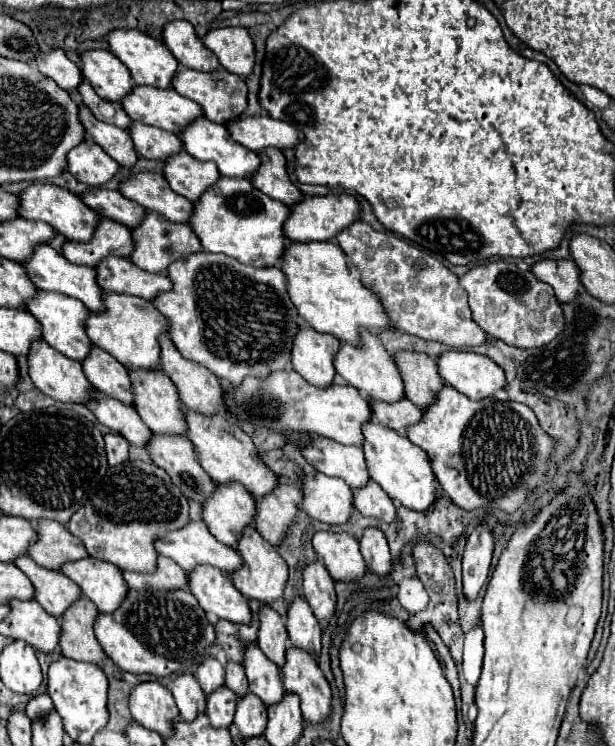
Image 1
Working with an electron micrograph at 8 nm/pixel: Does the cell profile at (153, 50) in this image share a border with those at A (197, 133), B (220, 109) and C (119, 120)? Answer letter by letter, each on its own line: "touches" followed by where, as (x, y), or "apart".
A: apart
B: touches (172, 76)
C: apart

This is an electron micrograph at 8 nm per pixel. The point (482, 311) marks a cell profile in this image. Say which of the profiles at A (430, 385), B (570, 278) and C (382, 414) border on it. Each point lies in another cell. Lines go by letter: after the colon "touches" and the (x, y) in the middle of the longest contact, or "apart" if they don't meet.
A: apart
B: touches (545, 283)
C: apart

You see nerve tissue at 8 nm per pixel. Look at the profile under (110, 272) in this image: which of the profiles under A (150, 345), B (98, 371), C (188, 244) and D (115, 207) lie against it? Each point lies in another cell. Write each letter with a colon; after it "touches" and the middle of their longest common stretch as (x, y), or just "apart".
A: touches (129, 295)
B: apart
C: touches (144, 269)
D: apart

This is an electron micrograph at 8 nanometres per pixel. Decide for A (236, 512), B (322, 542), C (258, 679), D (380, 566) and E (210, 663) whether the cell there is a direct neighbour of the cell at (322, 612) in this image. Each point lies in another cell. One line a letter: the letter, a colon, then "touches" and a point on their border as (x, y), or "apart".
A: apart
B: touches (326, 569)
C: apart
D: apart
E: apart

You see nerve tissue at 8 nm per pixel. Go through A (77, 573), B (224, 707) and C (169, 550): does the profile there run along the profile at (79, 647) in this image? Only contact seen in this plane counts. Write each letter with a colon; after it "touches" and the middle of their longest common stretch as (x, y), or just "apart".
A: touches (92, 603)
B: apart
C: apart

